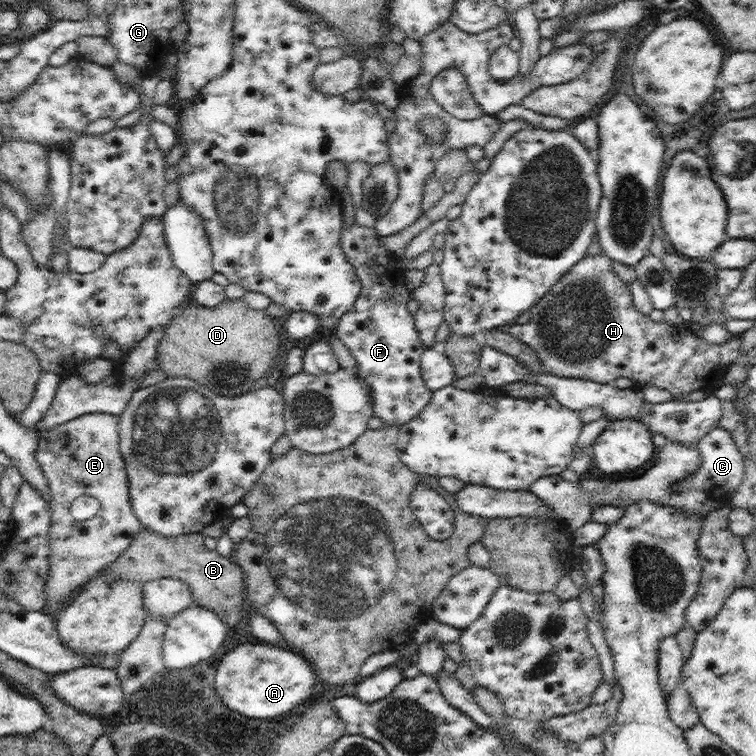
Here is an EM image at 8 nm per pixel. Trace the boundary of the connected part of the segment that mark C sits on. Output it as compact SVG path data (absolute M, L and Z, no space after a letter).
M716 427L708 432L696 448L702 457L700 469L688 479L676 483L665 506L674 508L684 515L699 515L705 519L711 511L724 506L725 501L738 490L746 472L746 461L732 439L731 432L724 428Z

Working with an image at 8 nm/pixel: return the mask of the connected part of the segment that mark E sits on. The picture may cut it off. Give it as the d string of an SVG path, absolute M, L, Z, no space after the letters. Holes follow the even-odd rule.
M107 413L84 414L52 429L38 430L36 461L40 464L50 486L50 575L46 579L46 606L44 612L58 610L78 586L96 577L112 564L144 529L134 515L129 497L129 480L119 448L118 425L120 418ZM78 496L93 496L100 503L100 510L90 520L76 521L70 514L72 502Z

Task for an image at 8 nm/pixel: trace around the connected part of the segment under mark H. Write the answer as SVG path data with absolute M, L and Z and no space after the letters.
M586 256L558 278L558 282L531 308L532 320L528 324L512 324L508 332L532 348L542 361L546 374L564 378L582 378L601 384L627 378L638 388L646 385L668 390L673 397L694 391L714 391L723 381L727 369L741 359L743 333L722 344L714 344L701 338L689 327L668 325L664 320L654 322L651 315L636 310L630 294L629 283L622 281L612 269L612 260L607 256Z

